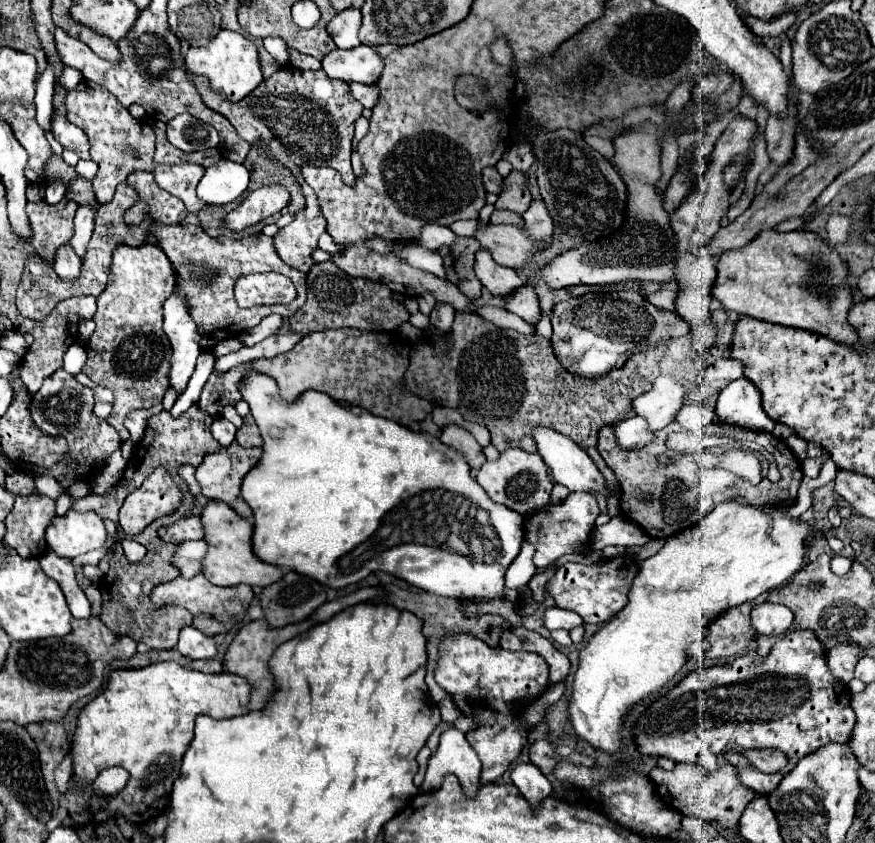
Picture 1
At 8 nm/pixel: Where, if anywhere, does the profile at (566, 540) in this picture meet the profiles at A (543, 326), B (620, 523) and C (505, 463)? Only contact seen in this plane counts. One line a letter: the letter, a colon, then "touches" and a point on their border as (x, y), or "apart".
A: apart
B: touches (589, 538)
C: touches (537, 510)

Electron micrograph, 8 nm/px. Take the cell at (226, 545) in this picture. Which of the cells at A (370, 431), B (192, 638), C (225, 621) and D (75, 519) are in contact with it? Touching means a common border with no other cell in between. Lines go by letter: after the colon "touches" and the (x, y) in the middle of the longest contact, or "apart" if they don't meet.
A: touches (256, 553)
B: apart
C: touches (224, 586)
D: apart

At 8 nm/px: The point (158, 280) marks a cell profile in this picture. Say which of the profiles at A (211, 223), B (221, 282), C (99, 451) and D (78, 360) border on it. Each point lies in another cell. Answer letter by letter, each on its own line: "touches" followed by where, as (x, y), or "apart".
A: apart
B: touches (168, 258)
C: touches (115, 429)
D: touches (86, 357)

